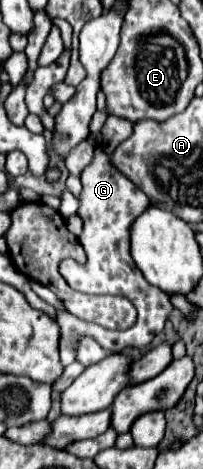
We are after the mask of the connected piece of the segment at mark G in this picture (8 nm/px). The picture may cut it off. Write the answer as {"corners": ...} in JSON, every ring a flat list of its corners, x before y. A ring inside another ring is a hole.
{"corners":[[95,148,93,162,83,170,81,174,83,192,81,192,81,204,79,204,79,216,83,218,83,234,79,238,81,246,87,252,87,262,79,264,72,259,61,262,61,274,71,284,73,290,85,292,85,294,113,294,113,296,125,296,135,308,137,308,137,322,127,330,103,330,103,327,95,323,81,322,81,319,69,312,57,312,57,322,61,328,61,334,65,334,65,340,61,340,59,356,61,364,69,366,75,356,69,348,77,336,91,336,95,338,101,348,111,352,121,352,125,348,145,348,165,326,173,306,163,294,163,290,151,286,141,270,135,266,131,252,129,252,129,230,137,216,141,216,147,206,151,206,149,198,119,170,109,164,109,156]]}

